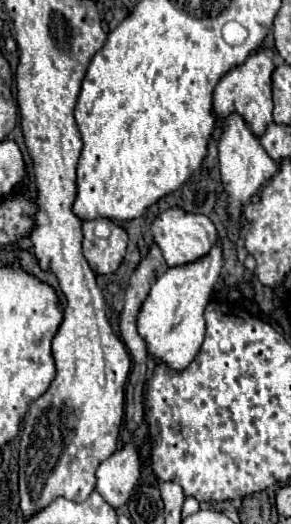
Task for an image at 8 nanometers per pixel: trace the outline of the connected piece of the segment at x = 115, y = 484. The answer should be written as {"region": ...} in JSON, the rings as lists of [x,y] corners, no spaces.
{"region":[[[128,443],[124,449],[110,455],[106,461],[100,463],[96,471],[96,485],[94,489],[114,507],[122,507],[140,477],[140,461],[134,443]]]}

